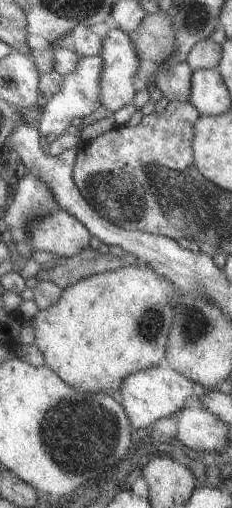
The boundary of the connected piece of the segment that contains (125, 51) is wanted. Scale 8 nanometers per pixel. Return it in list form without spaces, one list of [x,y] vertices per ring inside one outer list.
[[[116,27],[108,29],[101,41],[99,57],[103,67],[99,78],[99,106],[112,113],[131,104],[135,96],[132,79],[137,73],[139,58],[127,34]]]

